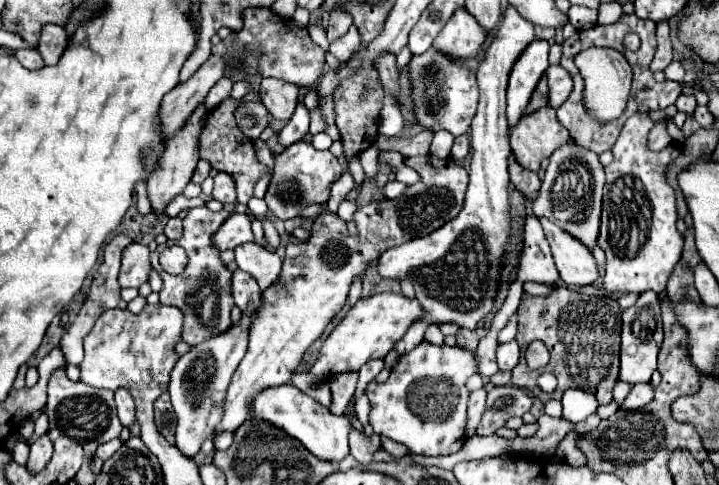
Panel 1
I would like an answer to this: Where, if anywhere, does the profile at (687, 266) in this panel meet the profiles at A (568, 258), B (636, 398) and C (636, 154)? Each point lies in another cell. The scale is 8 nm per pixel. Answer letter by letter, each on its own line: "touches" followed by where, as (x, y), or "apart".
A: apart
B: apart
C: touches (676, 263)

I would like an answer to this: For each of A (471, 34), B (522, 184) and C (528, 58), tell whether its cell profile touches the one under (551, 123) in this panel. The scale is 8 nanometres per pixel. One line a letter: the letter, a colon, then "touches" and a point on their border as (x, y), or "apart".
A: apart
B: touches (523, 166)
C: touches (517, 122)

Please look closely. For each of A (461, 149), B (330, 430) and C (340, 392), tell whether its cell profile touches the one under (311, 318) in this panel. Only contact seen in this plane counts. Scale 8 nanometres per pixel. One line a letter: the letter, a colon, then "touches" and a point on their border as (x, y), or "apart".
A: touches (456, 160)
B: touches (261, 392)
C: apart

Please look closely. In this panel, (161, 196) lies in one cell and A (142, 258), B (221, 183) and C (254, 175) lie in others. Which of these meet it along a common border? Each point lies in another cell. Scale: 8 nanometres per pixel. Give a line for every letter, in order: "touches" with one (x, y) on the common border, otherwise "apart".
A: apart
B: apart
C: touches (200, 134)

